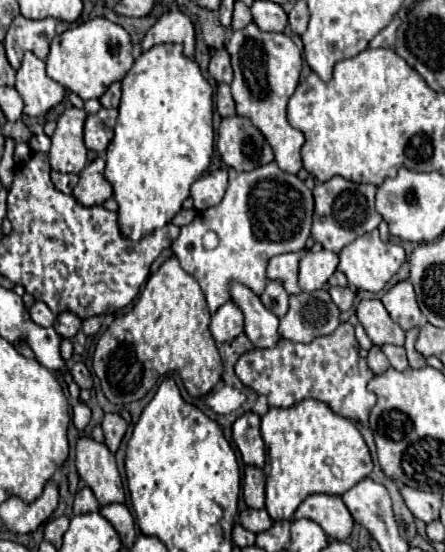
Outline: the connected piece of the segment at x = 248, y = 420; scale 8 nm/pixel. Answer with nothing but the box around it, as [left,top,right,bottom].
[232,413,266,469]

